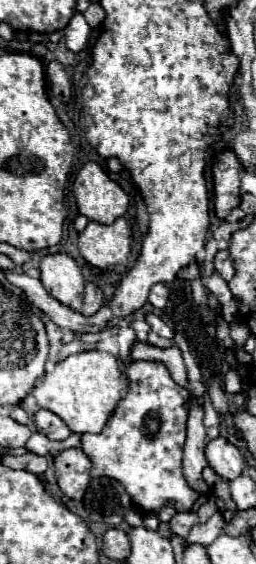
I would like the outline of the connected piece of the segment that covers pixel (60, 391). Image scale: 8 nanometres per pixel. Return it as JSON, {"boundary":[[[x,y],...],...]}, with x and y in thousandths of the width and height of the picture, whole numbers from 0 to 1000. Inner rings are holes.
{"boundary":[[[328,622],[328,626],[273,629],[250,640],[227,640],[227,647],[203,661],[180,661],[172,668],[156,668],[141,676],[125,700],[164,725],[219,732],[289,768],[320,771],[320,768],[391,768],[406,761],[406,750],[422,750],[438,729],[453,725],[461,711],[477,707],[477,693],[492,693],[492,690],[500,690],[500,676],[469,661],[461,633],[406,626],[406,622]]]}

